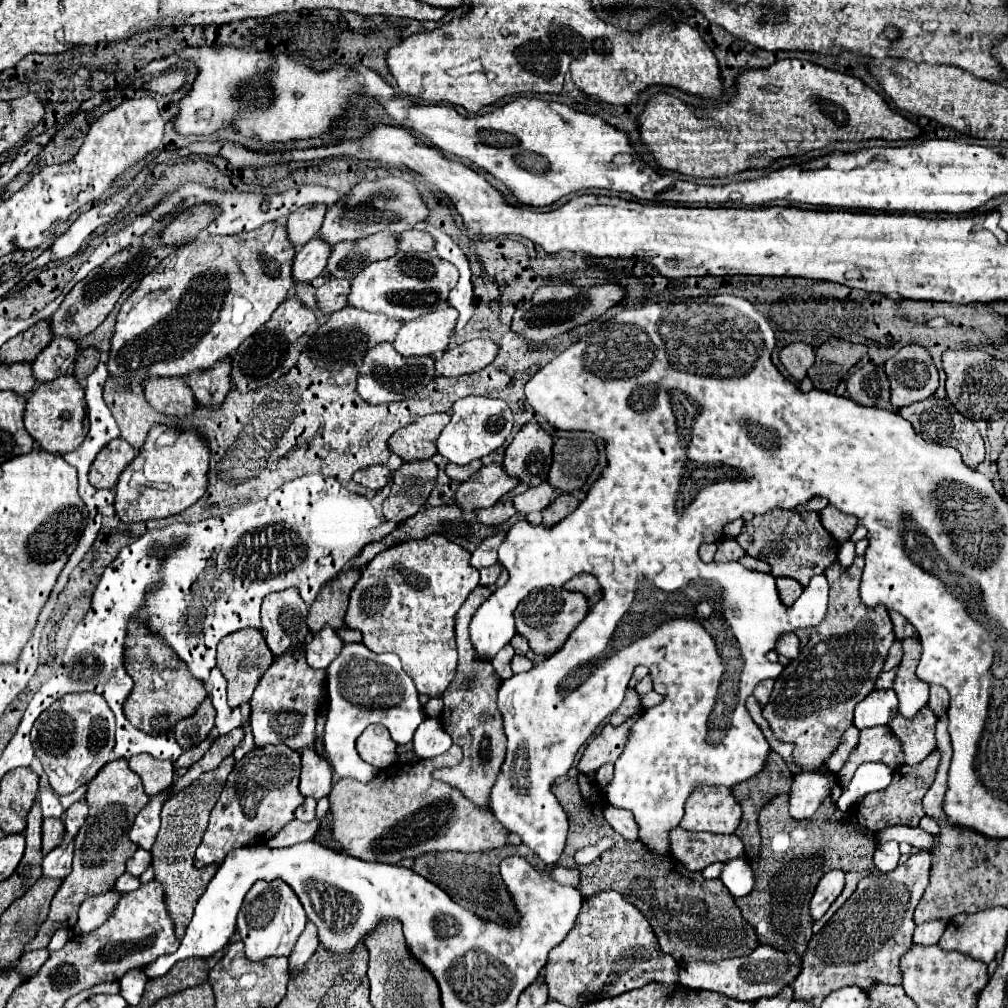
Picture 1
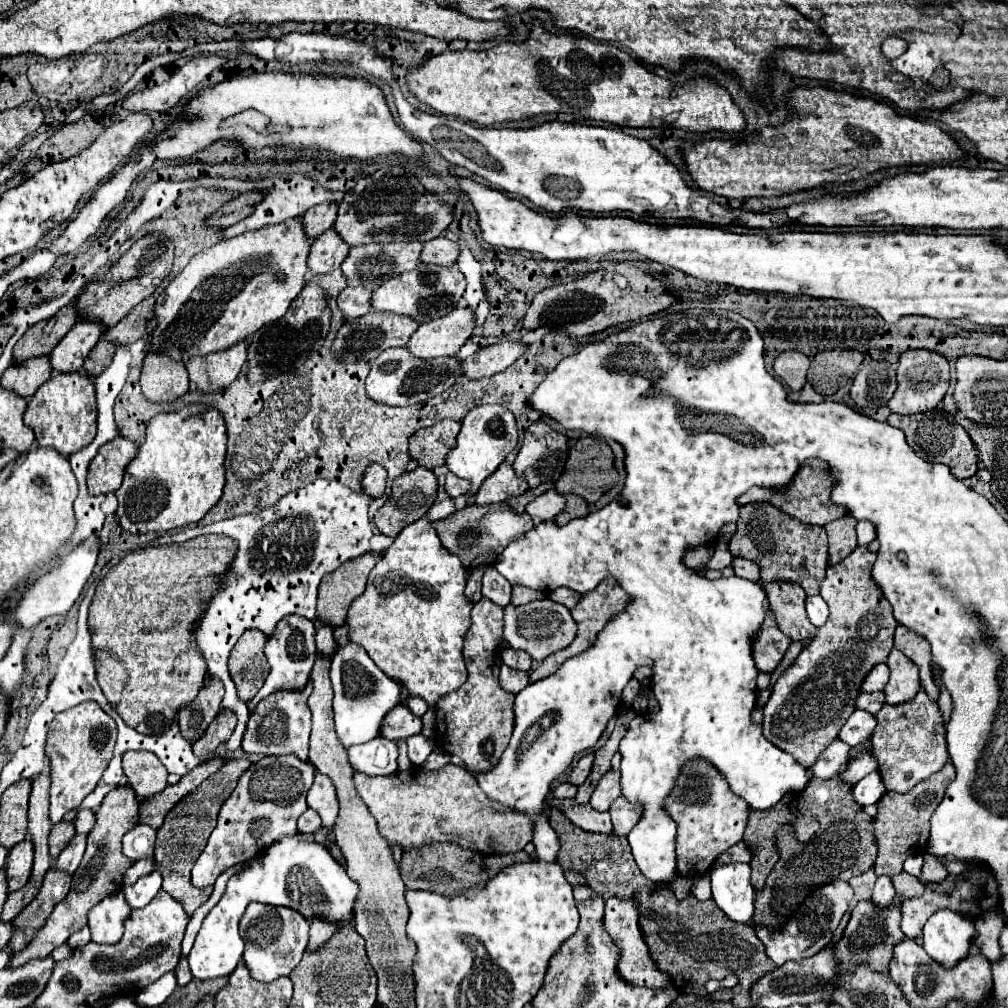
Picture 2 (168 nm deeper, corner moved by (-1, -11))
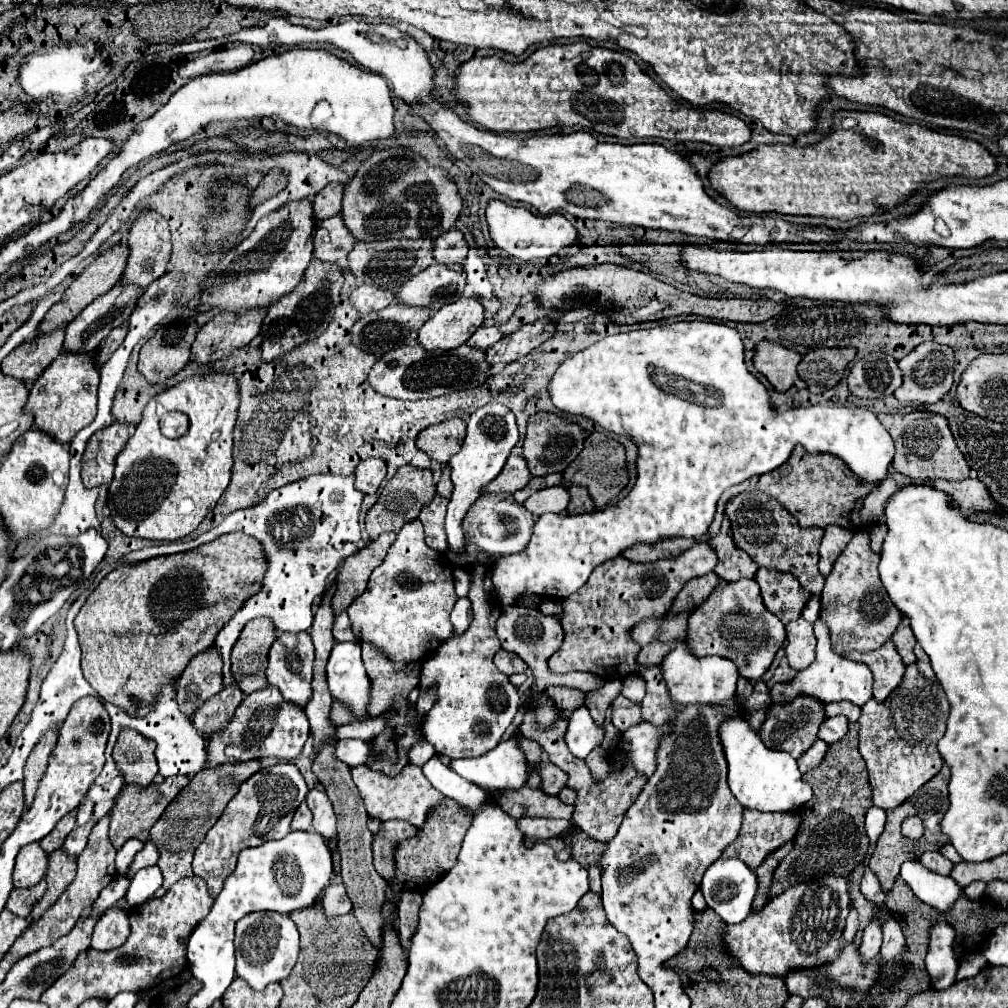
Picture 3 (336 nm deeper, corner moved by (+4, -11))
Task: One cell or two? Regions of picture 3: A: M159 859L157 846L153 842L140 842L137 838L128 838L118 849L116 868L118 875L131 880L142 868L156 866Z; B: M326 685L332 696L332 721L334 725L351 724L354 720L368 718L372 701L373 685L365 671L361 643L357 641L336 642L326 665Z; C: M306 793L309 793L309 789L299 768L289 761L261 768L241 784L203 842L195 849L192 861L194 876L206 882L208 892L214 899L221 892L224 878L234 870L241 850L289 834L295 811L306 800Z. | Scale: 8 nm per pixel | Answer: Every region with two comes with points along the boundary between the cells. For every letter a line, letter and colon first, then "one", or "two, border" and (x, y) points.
A: two, border (144, 843), (129, 862), (124, 875)
B: two, border (334, 701), (340, 701), (355, 719)
C: one

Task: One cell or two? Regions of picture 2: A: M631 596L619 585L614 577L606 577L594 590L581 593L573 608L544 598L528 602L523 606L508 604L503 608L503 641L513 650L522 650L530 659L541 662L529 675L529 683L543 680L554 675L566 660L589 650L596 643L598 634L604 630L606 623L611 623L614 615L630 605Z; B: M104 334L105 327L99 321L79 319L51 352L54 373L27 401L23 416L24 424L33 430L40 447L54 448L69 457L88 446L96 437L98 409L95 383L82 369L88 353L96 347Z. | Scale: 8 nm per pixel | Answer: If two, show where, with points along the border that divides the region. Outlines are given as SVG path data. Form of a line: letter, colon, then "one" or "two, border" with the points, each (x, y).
A: two, border (570, 609), (570, 615), (577, 626), (576, 635), (565, 647), (554, 651), (542, 662)
B: two, border (81, 370), (67, 372), (54, 372)

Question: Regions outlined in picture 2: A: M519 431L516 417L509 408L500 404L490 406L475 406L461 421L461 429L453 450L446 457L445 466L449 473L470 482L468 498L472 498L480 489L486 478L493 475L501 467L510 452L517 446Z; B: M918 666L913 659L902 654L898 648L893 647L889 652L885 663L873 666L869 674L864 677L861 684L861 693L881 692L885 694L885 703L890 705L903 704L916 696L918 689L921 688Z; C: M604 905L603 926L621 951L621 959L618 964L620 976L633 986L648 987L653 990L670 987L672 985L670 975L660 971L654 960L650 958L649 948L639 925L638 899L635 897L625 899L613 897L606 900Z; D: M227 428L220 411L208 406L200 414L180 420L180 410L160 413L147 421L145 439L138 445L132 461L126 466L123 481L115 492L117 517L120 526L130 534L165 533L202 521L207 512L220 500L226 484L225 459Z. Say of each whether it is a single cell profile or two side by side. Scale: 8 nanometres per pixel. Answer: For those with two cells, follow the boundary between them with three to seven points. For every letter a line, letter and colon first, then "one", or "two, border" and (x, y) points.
A: one
B: two, border (885, 663), (889, 673), (883, 691)
C: one
D: one

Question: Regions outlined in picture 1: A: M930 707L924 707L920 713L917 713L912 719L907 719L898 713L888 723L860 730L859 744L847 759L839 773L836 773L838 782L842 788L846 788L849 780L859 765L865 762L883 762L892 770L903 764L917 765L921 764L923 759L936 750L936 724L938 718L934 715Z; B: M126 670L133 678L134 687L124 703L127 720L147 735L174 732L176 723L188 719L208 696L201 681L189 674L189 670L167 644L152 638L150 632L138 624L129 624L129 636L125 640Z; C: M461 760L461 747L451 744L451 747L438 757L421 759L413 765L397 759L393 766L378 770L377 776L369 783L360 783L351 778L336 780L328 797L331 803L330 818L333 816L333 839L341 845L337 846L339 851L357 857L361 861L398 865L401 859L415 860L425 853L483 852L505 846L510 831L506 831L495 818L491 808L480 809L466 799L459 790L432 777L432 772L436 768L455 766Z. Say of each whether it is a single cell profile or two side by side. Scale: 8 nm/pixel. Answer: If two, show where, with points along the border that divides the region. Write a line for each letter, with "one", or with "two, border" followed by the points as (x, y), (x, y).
A: two, border (888, 725), (901, 744), (904, 763)
B: one
C: one

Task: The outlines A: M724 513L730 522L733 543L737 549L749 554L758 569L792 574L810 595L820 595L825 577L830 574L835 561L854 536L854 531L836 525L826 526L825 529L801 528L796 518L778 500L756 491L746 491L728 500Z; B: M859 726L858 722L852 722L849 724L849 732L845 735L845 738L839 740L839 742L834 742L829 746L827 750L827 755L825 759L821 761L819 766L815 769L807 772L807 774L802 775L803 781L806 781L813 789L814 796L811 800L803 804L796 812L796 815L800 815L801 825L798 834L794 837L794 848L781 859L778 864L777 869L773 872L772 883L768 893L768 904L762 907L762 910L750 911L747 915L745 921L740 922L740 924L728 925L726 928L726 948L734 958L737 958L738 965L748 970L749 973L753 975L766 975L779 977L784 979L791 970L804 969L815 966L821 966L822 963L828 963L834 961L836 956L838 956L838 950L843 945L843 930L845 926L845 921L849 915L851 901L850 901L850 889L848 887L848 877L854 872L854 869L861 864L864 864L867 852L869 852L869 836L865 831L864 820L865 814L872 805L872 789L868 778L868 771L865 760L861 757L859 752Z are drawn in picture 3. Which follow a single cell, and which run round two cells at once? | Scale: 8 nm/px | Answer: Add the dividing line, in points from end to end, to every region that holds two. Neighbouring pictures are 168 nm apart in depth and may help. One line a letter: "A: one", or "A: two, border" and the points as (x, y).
A: two, border (824, 529), (820, 540), (817, 563), (818, 570), (824, 577)
B: two, border (846, 878), (844, 876), (825, 876), (819, 880), (801, 882), (789, 886), (769, 900)

